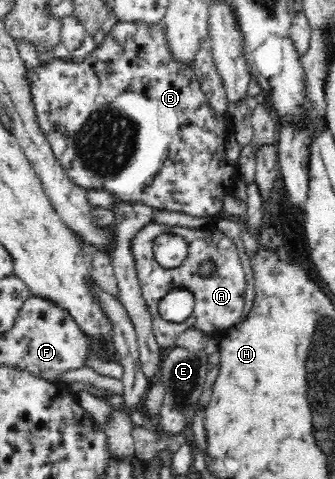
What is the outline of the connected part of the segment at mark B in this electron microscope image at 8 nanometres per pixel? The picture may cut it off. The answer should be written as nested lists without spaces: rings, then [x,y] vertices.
[[[120,20],[110,33],[105,35],[104,41],[94,48],[87,60],[75,62],[72,59],[53,57],[34,69],[31,79],[31,96],[34,102],[38,123],[46,139],[52,146],[56,159],[64,166],[70,179],[81,188],[108,190],[116,199],[127,202],[138,202],[161,210],[184,212],[193,216],[214,216],[222,211],[222,199],[232,192],[238,183],[238,157],[240,157],[240,143],[234,138],[234,149],[230,149],[230,120],[227,113],[216,114],[210,106],[204,90],[202,90],[199,75],[194,72],[192,63],[182,62],[174,55],[166,38],[166,26],[163,21],[154,23],[144,20]]]

